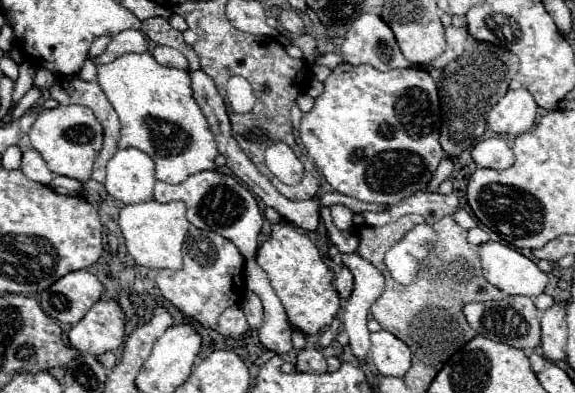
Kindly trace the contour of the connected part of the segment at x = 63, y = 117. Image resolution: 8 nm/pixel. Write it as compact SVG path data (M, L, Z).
M59 105L55 109L43 109L39 113L35 123L31 125L29 139L33 149L39 151L41 157L45 159L49 171L83 183L91 179L93 161L103 145L103 127L99 125L91 109L83 105L67 105L67 107Z

